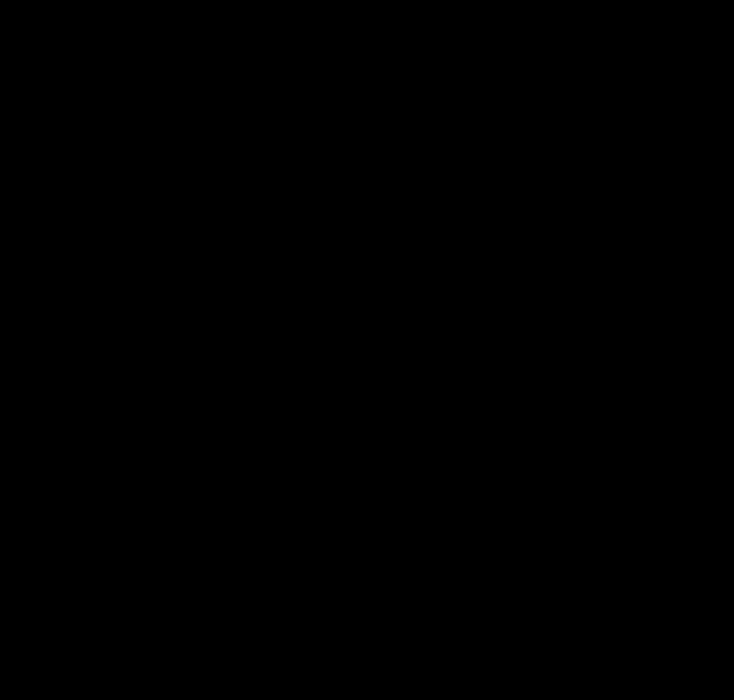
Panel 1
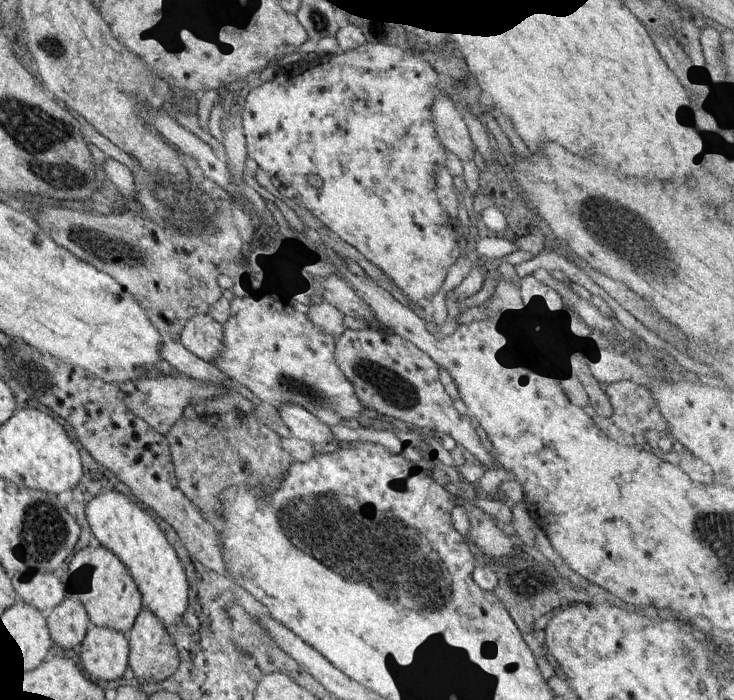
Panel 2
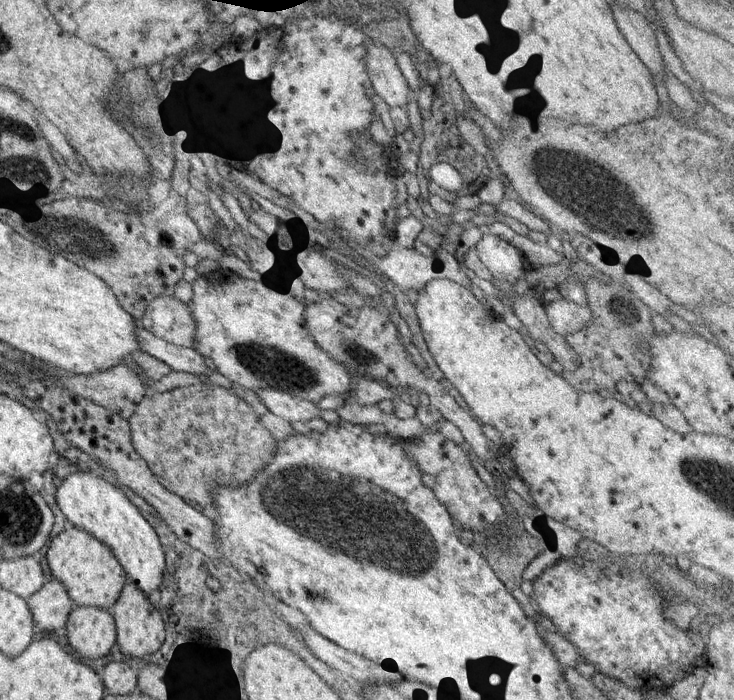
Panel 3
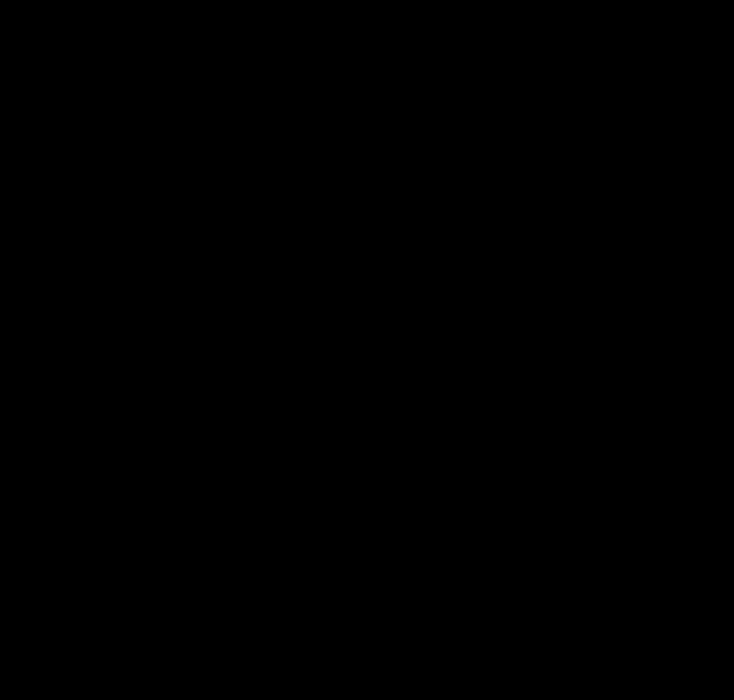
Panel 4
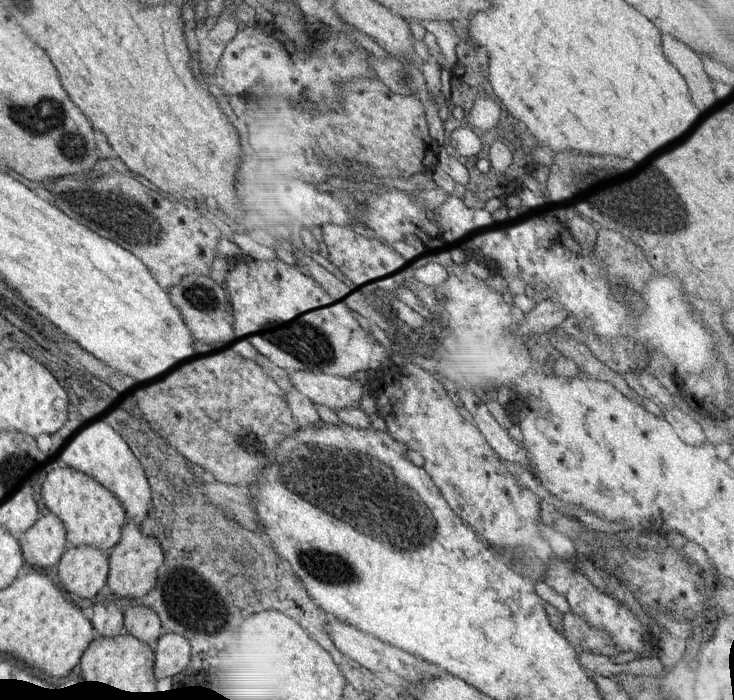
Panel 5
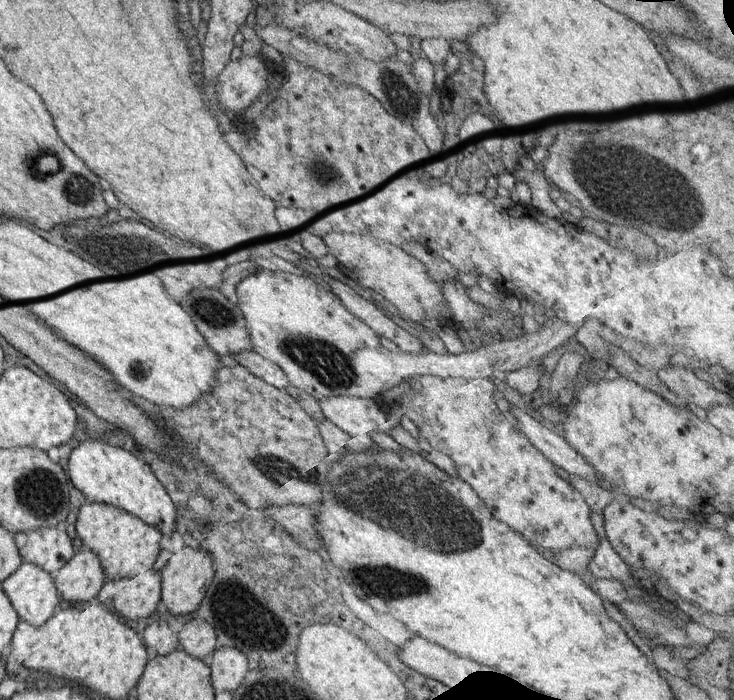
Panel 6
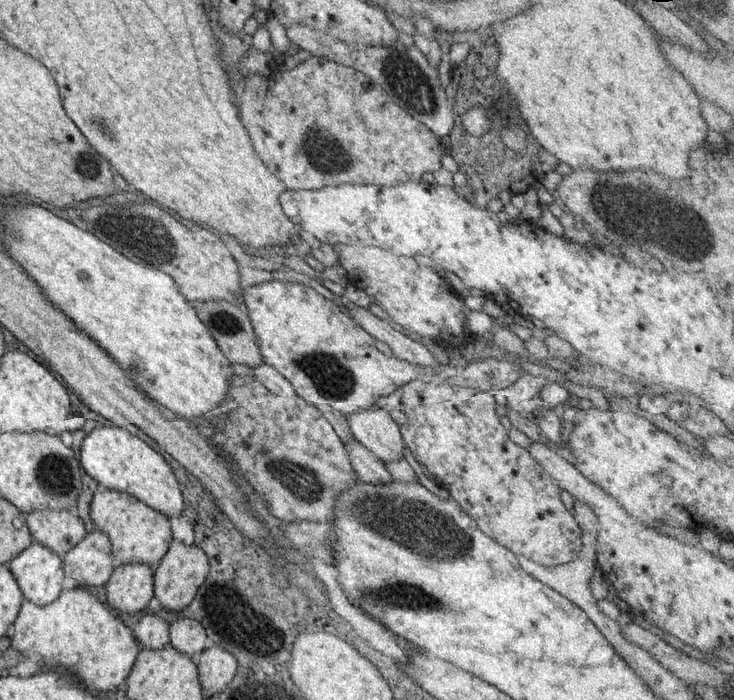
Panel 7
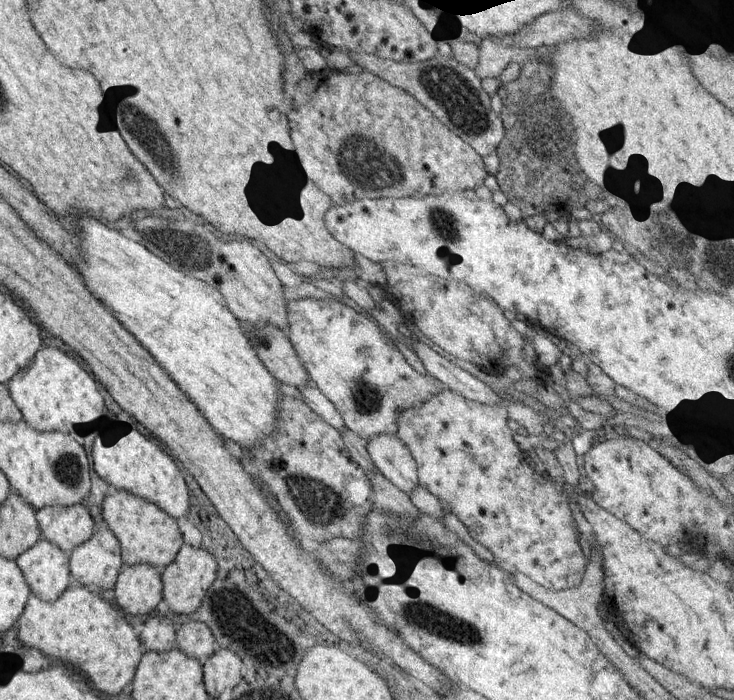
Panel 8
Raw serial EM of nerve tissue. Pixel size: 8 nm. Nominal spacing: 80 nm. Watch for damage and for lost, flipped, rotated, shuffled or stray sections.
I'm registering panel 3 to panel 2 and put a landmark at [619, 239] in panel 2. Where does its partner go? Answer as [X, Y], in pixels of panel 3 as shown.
[572, 188]

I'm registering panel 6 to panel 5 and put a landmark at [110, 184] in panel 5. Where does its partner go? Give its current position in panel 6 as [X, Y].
[112, 224]

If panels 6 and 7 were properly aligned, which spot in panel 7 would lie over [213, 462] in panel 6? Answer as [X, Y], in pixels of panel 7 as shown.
[227, 463]

